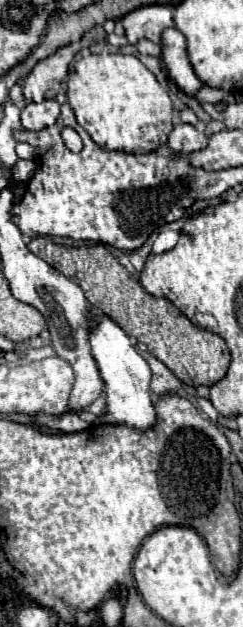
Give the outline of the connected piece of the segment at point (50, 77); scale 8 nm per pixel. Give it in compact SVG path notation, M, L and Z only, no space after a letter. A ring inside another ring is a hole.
M94 27L80 43L70 43L66 47L60 47L54 55L38 61L22 85L26 101L42 103L46 99L54 99L62 87L62 81L68 75L68 65L72 63L74 55L82 47L86 47L92 39L104 39L104 35L106 33L100 27Z

